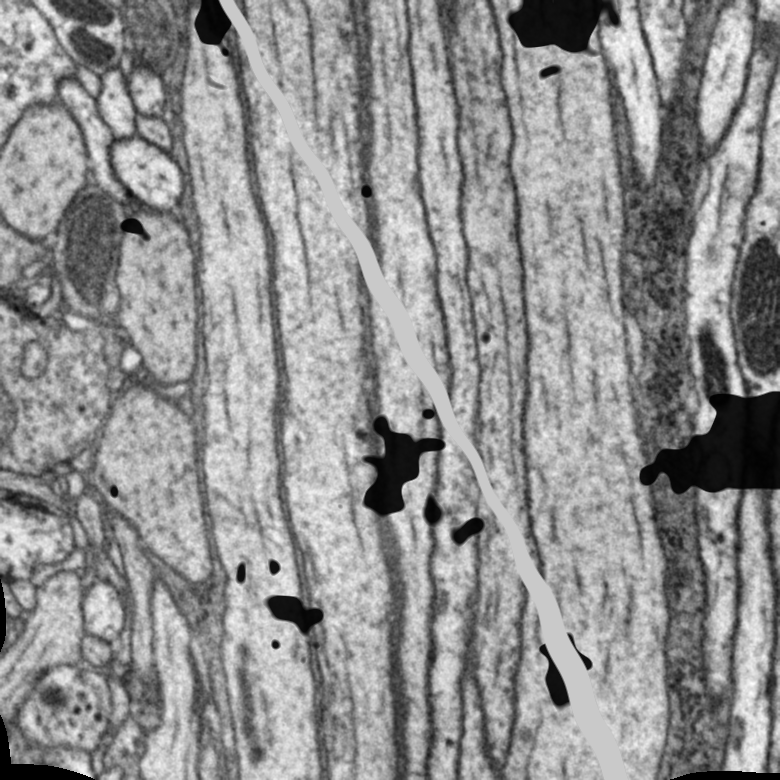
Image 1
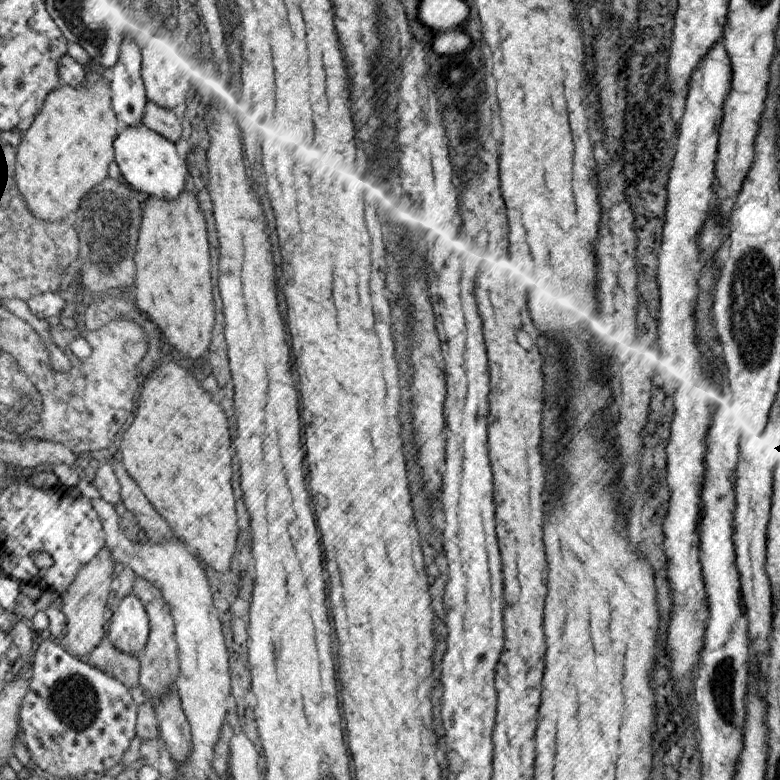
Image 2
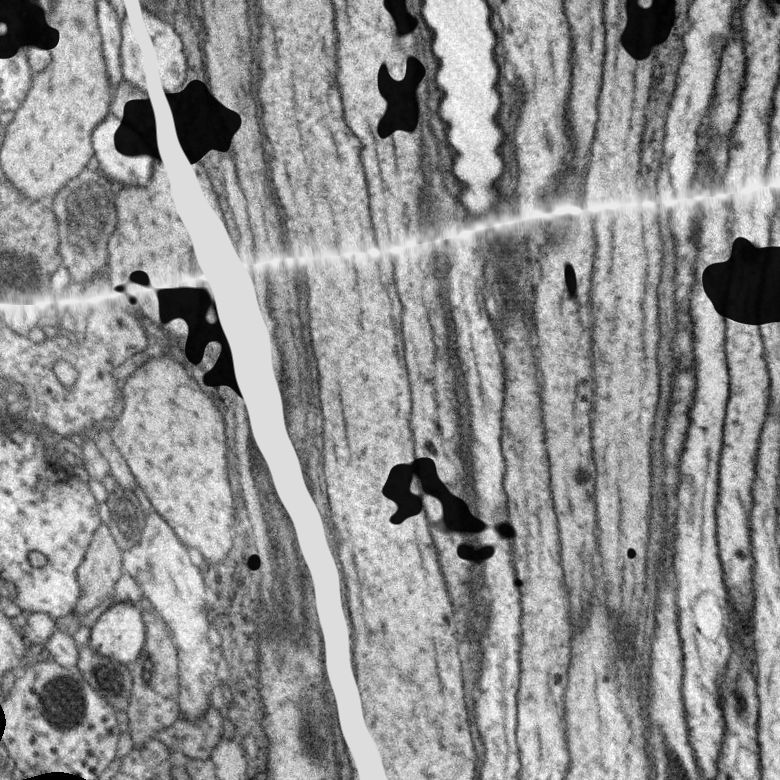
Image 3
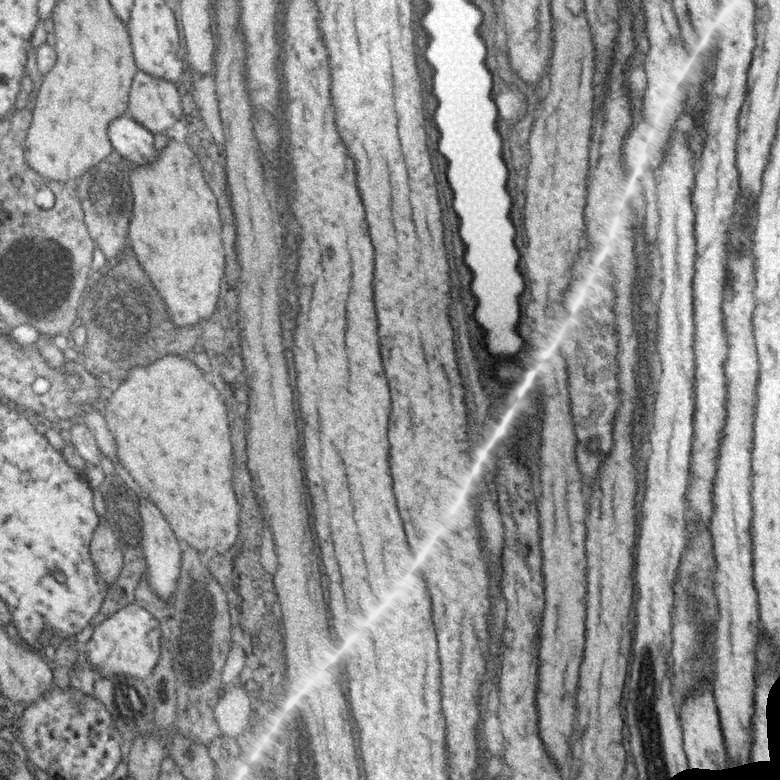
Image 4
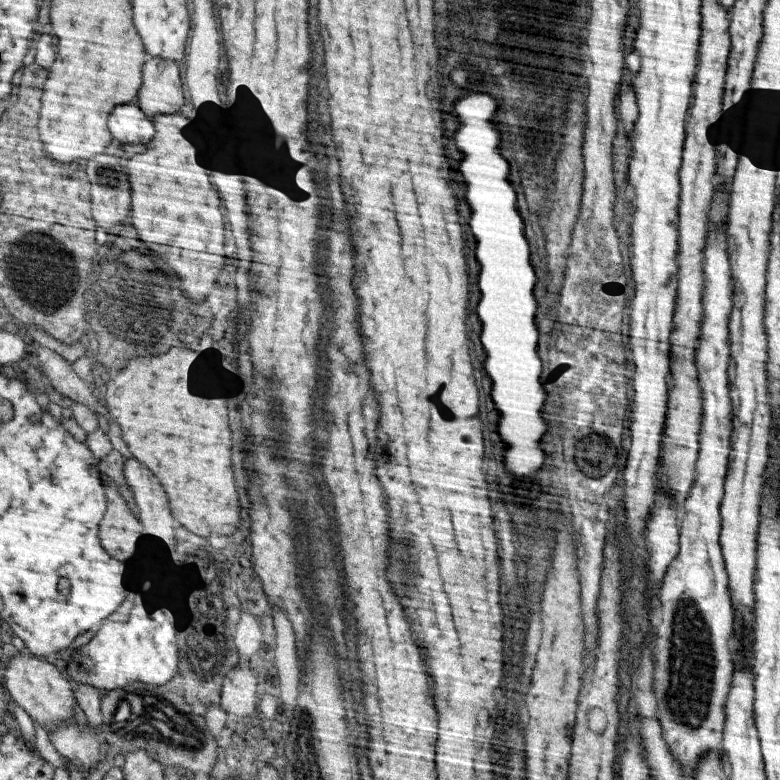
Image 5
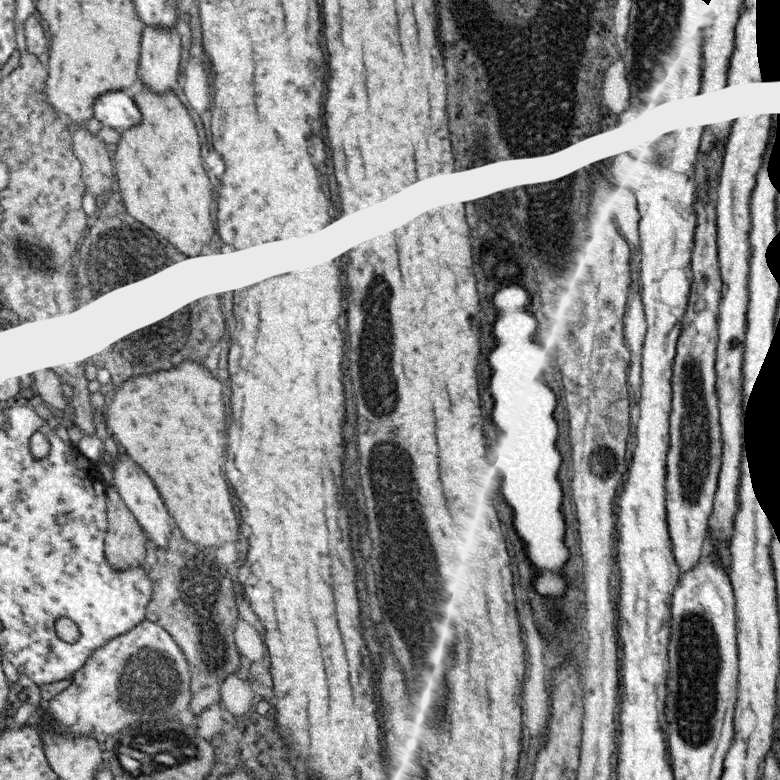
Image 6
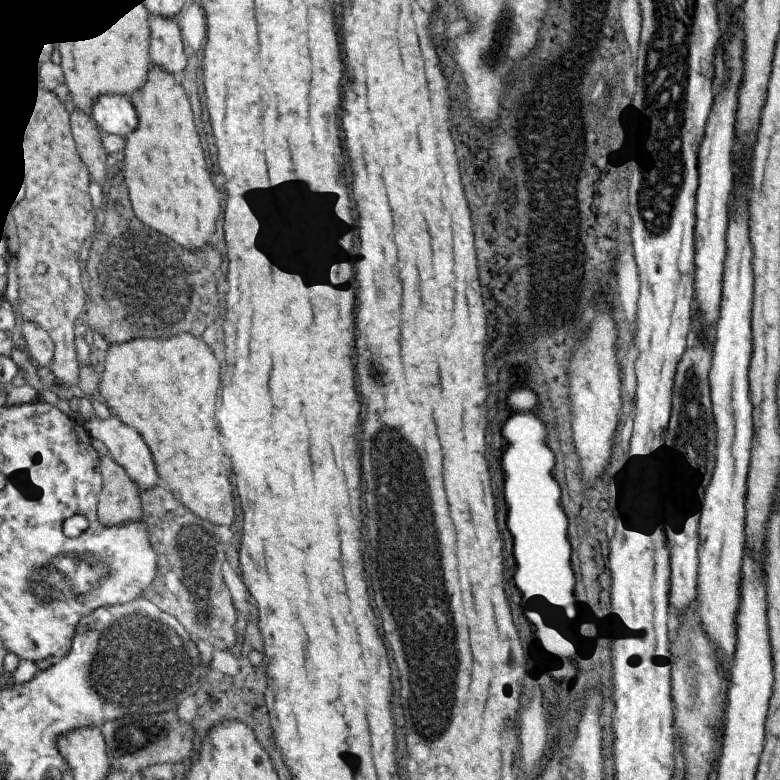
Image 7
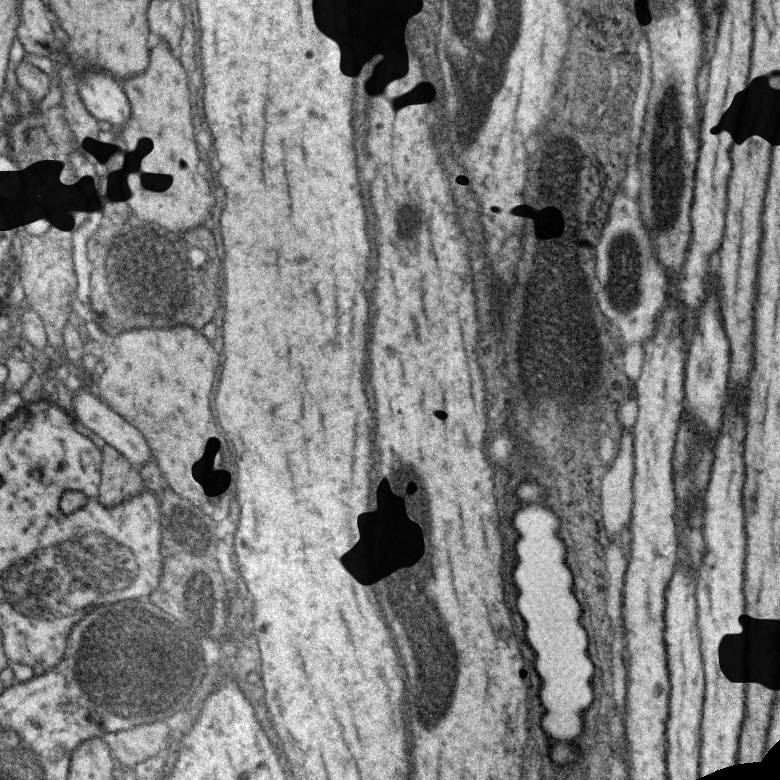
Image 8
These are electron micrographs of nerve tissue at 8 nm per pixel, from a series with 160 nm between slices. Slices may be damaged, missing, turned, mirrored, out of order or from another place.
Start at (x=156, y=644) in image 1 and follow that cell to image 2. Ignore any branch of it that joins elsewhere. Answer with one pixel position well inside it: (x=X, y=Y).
(x=203, y=671)

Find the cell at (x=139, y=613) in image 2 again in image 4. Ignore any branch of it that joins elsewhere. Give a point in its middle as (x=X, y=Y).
(x=129, y=644)

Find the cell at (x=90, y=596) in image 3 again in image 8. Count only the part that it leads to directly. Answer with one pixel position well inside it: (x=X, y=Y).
(x=119, y=482)

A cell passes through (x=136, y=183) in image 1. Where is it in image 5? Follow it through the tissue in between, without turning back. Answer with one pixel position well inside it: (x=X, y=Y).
(x=129, y=125)

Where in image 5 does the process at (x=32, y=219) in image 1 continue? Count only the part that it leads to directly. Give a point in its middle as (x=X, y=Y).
(x=100, y=57)

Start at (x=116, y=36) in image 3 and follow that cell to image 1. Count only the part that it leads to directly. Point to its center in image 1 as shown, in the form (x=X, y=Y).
(x=116, y=106)

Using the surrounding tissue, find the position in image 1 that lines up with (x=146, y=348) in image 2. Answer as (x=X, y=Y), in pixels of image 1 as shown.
(x=129, y=349)

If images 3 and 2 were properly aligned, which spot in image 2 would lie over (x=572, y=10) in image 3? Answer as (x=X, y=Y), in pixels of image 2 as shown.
(x=559, y=10)

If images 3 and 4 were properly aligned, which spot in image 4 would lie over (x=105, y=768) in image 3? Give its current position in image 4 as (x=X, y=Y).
(x=112, y=769)

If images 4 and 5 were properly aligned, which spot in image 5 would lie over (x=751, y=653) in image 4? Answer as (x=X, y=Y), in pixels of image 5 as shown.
(x=747, y=659)

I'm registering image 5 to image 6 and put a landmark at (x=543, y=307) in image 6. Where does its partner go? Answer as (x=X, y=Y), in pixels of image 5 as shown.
(x=541, y=290)

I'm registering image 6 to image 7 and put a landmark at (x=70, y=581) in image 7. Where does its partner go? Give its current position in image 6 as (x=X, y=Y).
(x=74, y=606)

